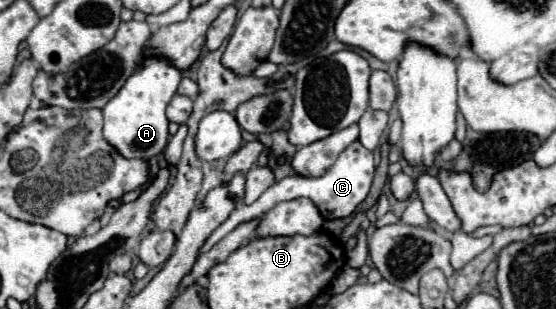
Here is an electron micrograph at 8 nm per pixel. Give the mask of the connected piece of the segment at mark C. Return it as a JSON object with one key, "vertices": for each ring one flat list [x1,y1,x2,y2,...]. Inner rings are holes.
{"vertices":[[354,142,350,144,336,160,336,164,322,176,318,178,304,178,304,176,288,176,276,184,272,184,254,204,246,206,244,202,238,204,238,208,234,208,234,212,228,216,228,220,218,226,212,236,206,240,202,252,208,252,218,240,222,240,228,232,232,232,240,222,246,222,246,220,252,220,252,218,258,218,262,216,264,212,268,212,270,208,274,208,276,204,280,202,286,202,286,200,294,200,294,198,310,198,320,214,326,218,326,220,332,220,332,218,346,218,350,214,354,214,354,210,358,208,358,204,362,204,370,192,370,184,372,184,372,178,374,178,374,156,370,150,362,148,360,142]]}

